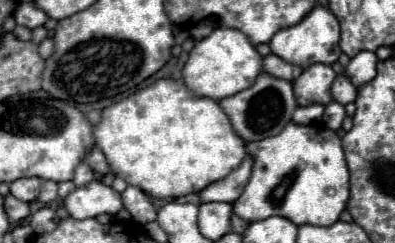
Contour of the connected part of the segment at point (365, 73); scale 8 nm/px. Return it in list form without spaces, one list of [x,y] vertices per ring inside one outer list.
[[[360,51],[358,55],[354,55],[350,59],[350,63],[346,67],[346,77],[350,77],[350,81],[356,87],[360,87],[366,81],[372,81],[374,79],[376,63],[378,63],[376,53],[372,53],[372,51]]]

